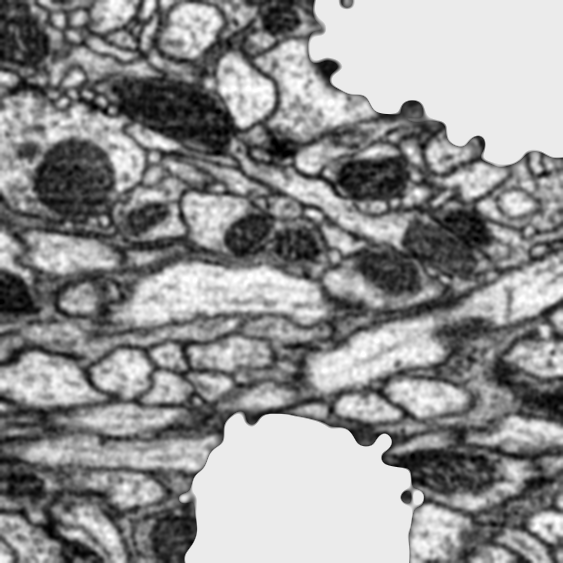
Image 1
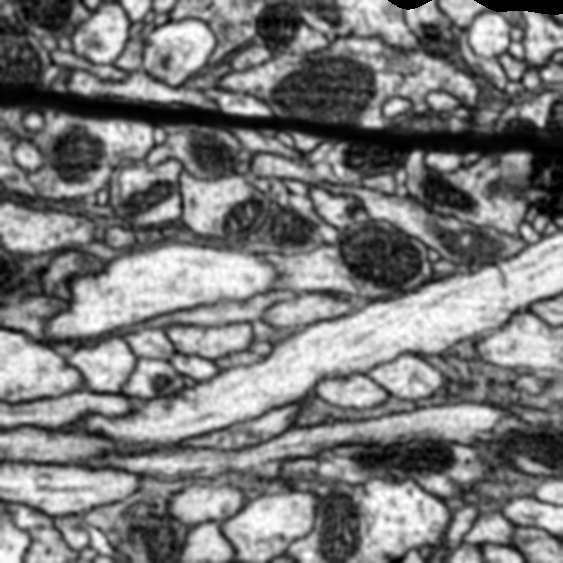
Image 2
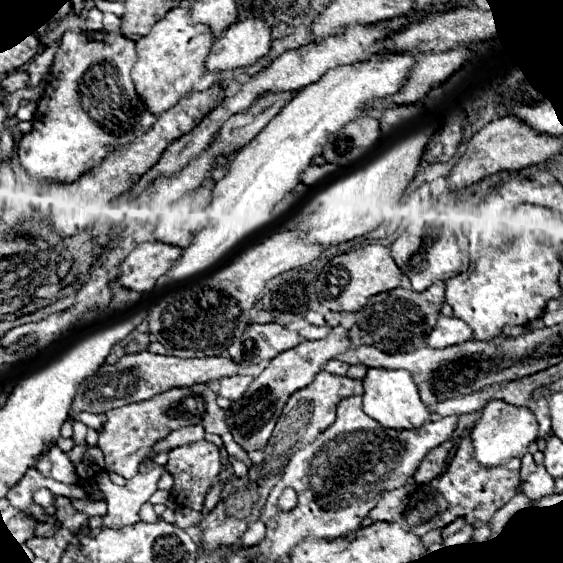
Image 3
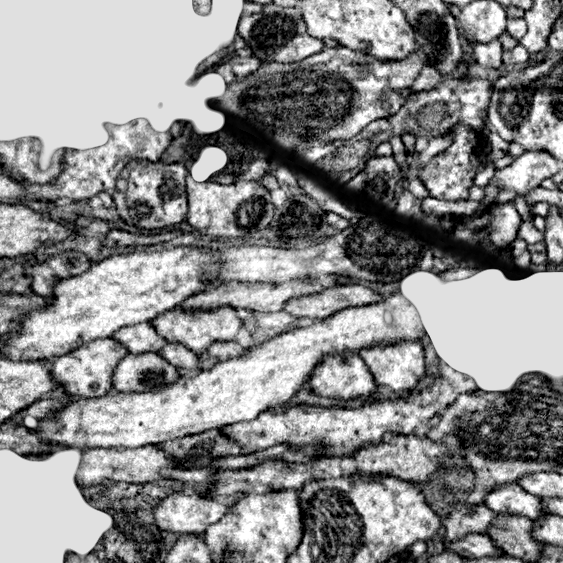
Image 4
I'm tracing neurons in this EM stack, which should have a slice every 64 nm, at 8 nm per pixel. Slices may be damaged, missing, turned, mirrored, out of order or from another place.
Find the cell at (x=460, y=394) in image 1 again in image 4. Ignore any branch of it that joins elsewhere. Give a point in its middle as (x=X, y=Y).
(x=404, y=367)

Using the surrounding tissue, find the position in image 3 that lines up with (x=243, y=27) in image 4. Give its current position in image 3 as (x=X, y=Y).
(x=447, y=501)

